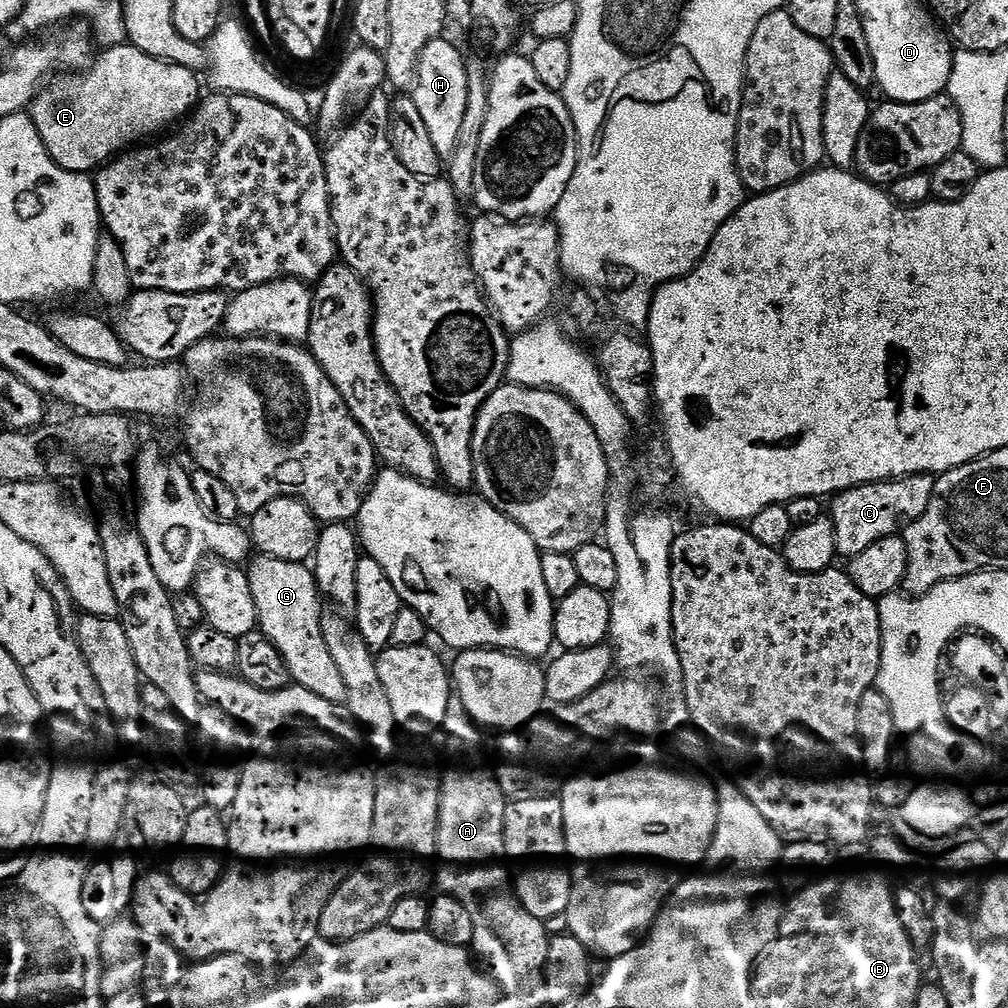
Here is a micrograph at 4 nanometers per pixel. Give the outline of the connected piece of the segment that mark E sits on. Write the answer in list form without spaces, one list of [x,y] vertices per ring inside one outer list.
[[[125,42],[117,48],[103,49],[87,68],[79,72],[49,79],[43,91],[32,100],[30,115],[50,158],[59,168],[92,174],[129,146],[163,133],[167,124],[183,121],[202,96],[200,80],[196,76],[199,75],[191,68],[159,60]]]

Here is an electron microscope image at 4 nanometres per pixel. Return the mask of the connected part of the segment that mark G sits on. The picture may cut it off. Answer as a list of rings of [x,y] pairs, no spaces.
[[[261,555],[255,559],[247,565],[246,571],[258,610],[256,622],[259,631],[264,632],[266,638],[278,646],[278,654],[286,658],[293,684],[300,684],[330,702],[343,704],[346,682],[342,682],[342,674],[338,674],[338,666],[334,666],[334,658],[330,658],[330,650],[322,634],[322,597],[316,587],[315,571],[307,563],[282,562],[278,558]]]

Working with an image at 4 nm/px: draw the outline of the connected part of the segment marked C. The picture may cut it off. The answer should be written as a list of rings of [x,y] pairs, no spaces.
[[[921,474],[904,476],[900,480],[878,480],[835,493],[830,500],[830,515],[837,557],[857,556],[882,538],[901,535],[904,529],[926,514],[926,506],[930,506],[935,485],[935,475]]]

